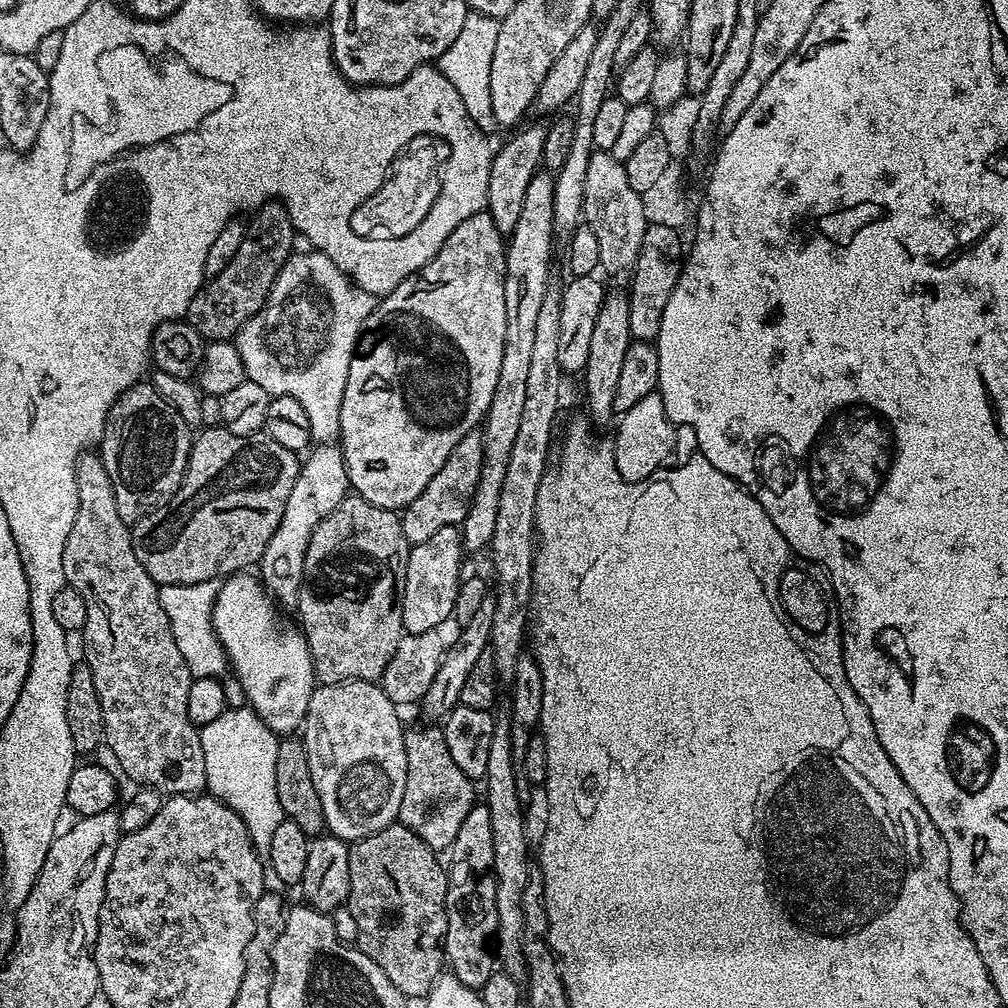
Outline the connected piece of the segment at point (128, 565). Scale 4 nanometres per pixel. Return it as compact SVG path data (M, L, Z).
M92 450L85 452L76 464L76 477L78 514L74 526L70 526L66 550L62 550L62 570L67 587L78 589L82 598L86 598L83 659L94 674L94 690L102 702L106 748L112 751L121 770L136 786L152 788L161 794L195 796L203 793L208 783L200 728L192 724L190 714L186 714L186 698L194 677L174 642L170 618L166 618L166 610L162 610L159 587L134 554L132 530L118 514L114 486L110 474L106 474L103 458Z

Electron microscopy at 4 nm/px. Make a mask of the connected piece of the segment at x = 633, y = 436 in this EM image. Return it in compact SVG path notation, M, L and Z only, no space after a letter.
M658 392L642 398L637 405L621 415L618 432L613 439L616 469L628 483L636 483L655 475L663 464L676 440L676 460L683 462L690 459L697 451L696 435L692 428L675 425L666 414L665 404Z

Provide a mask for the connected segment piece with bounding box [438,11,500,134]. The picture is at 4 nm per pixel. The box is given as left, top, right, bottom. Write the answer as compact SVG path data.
M469 11L466 22L462 22L462 31L458 38L450 42L450 46L441 54L438 67L450 83L462 94L462 106L466 106L466 114L481 128L485 134L497 131L494 118L494 106L490 103L490 62L494 58L494 45L498 42L500 20L494 16L484 16L481 12Z

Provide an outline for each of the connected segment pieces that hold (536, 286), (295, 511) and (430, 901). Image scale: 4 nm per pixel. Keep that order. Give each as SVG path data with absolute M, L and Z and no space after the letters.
M548 170L536 172L534 178L530 178L518 226L514 226L512 235L506 240L506 342L502 350L502 370L498 370L498 386L494 390L494 398L490 398L488 412L482 421L482 478L478 480L478 490L474 492L472 505L462 525L464 547L469 553L476 552L479 548L487 549L491 545L494 522L498 518L498 498L502 498L502 482L506 478L506 466L510 466L510 450L514 450L514 438L518 438L522 406L526 406L526 381L530 375L534 325L538 323L542 298L550 287L548 267L552 264L552 240L554 241L555 186L553 173Z
M321 443L313 447L307 456L301 463L300 473L294 482L294 490L290 490L290 498L286 498L282 522L278 522L278 530L274 530L274 538L270 538L266 550L258 561L259 579L281 609L295 609L296 603L300 601L306 550L318 522L322 522L326 514L333 512L350 492L348 471L344 465L344 451L340 449L339 443Z
M395 822L377 833L357 840L348 849L350 858L350 894L348 908L354 916L357 927L355 947L378 962L382 974L398 986L403 996L409 998L427 997L434 982L445 971L446 957L442 947L446 934L446 894L448 893L448 874L445 865L440 865L437 853L414 830L405 824Z

